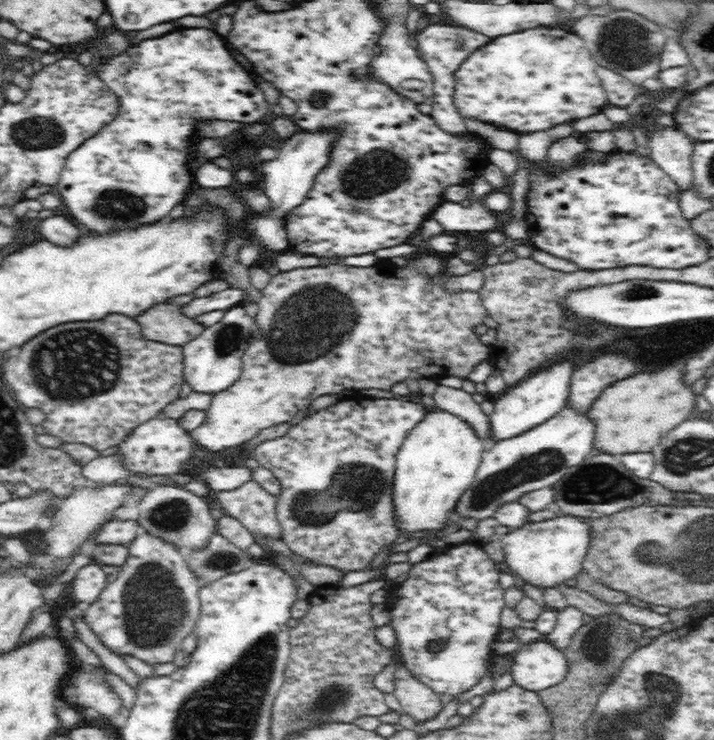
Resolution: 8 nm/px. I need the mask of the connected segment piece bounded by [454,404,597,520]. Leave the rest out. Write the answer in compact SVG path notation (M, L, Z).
M566 404L552 418L532 430L489 445L482 456L473 484L458 501L454 518L490 518L500 504L517 501L530 490L558 487L560 479L570 468L584 463L590 457L590 452L596 449L596 432L597 424L589 417L588 411L582 412Z

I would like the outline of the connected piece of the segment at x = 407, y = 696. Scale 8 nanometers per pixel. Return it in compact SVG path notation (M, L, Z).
M402 666L395 672L393 692L400 701L401 710L413 716L416 723L435 719L443 709L444 697L432 690L425 682L417 679L416 674Z

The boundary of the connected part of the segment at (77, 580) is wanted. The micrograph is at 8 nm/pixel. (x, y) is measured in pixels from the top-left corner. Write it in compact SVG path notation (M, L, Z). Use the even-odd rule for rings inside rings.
M98 562L88 563L76 572L71 582L72 592L81 605L96 602L106 588L106 573Z

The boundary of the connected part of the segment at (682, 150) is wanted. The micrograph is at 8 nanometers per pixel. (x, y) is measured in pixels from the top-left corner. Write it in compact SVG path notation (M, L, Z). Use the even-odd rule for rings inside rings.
M676 127L646 132L646 139L651 148L650 158L678 185L678 189L692 188L691 156L696 142Z

